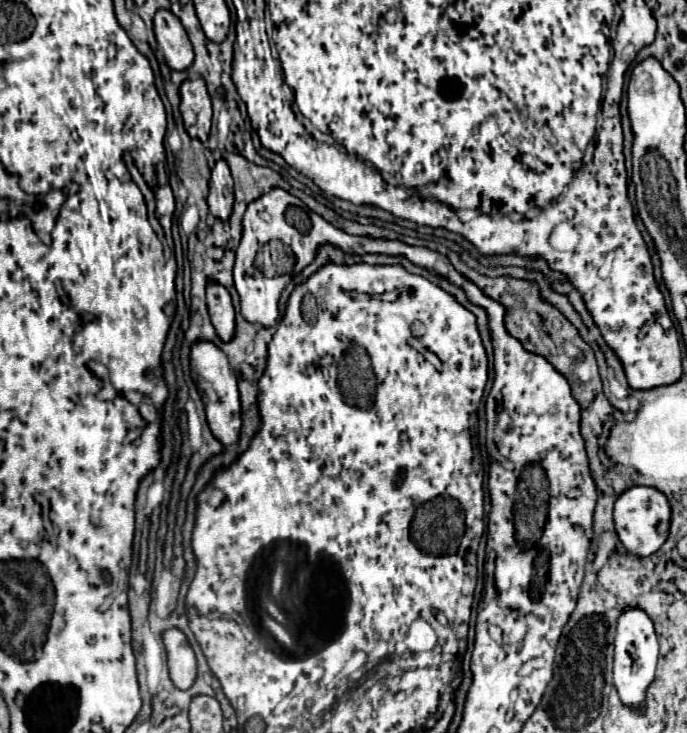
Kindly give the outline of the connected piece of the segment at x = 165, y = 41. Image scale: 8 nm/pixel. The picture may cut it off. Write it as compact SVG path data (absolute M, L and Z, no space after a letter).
M158 10L154 16L154 34L160 50L164 52L166 64L172 70L186 70L192 64L192 44L188 42L186 30L170 10Z

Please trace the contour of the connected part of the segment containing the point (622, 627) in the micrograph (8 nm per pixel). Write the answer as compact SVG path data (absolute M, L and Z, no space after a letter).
M626 606L618 616L614 638L614 686L624 704L640 706L644 702L646 688L654 680L656 660L658 660L658 640L650 616L638 606Z

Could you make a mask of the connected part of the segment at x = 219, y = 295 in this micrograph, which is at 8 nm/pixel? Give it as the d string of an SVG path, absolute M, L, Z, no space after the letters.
M208 280L206 284L206 304L208 304L208 314L212 320L212 326L216 328L216 334L228 342L234 334L234 308L228 290L214 282Z

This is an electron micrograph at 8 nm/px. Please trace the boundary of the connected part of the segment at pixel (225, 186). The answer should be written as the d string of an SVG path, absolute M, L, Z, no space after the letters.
M220 160L212 168L210 192L208 192L208 206L210 206L210 212L216 218L224 220L232 212L232 202L234 202L234 198L232 198L230 170L228 170L228 164L224 160Z

